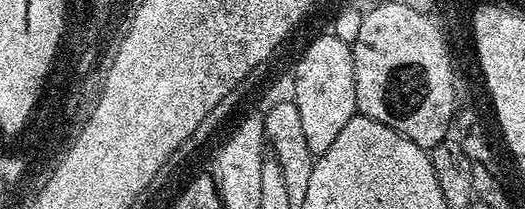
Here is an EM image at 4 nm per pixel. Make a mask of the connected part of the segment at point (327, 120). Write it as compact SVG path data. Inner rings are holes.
M331 33L320 35L294 63L294 102L298 109L298 117L302 117L302 130L306 136L306 145L310 145L313 157L319 157L334 145L338 133L346 129L346 125L358 114L356 110L356 82L354 81L354 61L352 48L349 44L338 41L338 37Z

